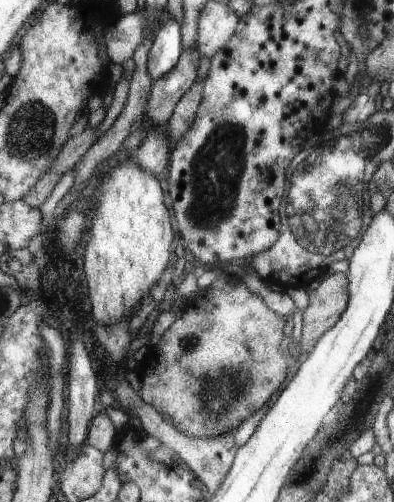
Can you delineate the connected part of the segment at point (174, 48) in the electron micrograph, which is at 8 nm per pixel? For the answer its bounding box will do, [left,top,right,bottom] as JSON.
[148,18,183,82]

